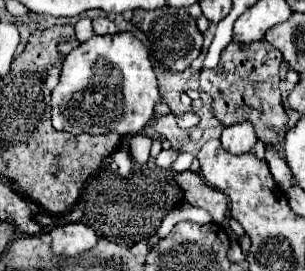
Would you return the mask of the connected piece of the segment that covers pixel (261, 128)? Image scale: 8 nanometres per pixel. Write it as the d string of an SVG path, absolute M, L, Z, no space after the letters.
M266 40L252 42L246 46L242 46L240 42L230 42L230 46L222 50L220 66L216 70L200 72L200 88L212 96L212 110L218 116L218 120L224 126L250 120L256 128L258 138L266 144L274 144L276 148L280 146L276 136L288 122L286 112L280 104L280 62L282 54Z

